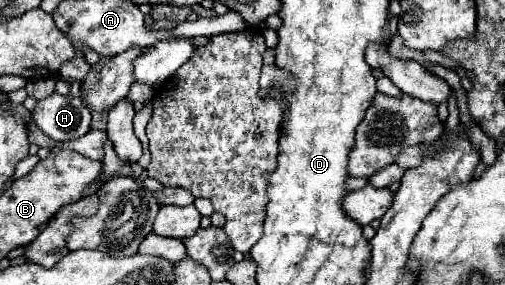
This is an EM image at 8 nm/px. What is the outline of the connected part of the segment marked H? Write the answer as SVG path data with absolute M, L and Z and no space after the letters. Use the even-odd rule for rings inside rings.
M51 94L33 108L33 122L53 140L69 142L89 132L91 112L81 98Z

